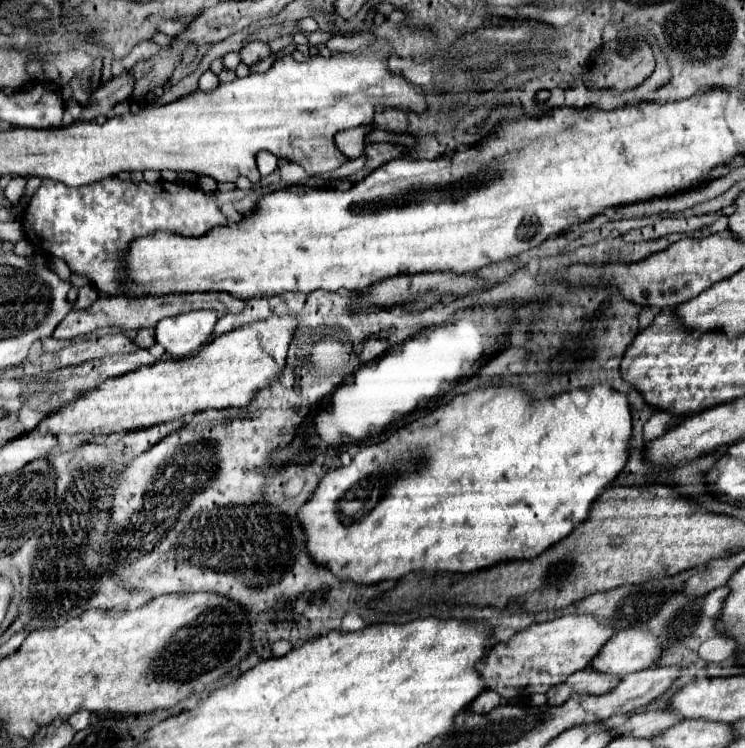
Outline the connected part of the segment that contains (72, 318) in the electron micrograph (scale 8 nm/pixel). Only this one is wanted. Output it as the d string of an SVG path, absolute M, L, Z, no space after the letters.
M170 293L170 295L148 295L148 297L126 297L126 295L114 295L114 297L98 297L88 309L82 311L70 311L62 323L54 329L56 339L74 339L78 335L92 333L98 327L122 327L122 329L142 329L142 327L154 327L160 319L188 313L194 309L226 309L226 293Z

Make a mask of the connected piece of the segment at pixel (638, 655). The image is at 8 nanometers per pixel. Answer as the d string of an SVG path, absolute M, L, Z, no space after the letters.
M630 627L618 631L606 647L598 653L598 659L590 665L596 671L606 671L612 675L628 675L646 667L654 667L662 657L662 645L656 635L648 629Z

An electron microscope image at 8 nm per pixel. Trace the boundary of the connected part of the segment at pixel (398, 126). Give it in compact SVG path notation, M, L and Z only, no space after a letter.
M378 111L374 129L386 129L394 133L408 133L408 117L402 111Z

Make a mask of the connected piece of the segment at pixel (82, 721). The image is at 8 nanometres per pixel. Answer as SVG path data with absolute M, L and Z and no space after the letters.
M76 711L76 713L68 719L68 723L74 727L74 731L80 731L80 729L88 727L88 725L90 725L90 711Z

